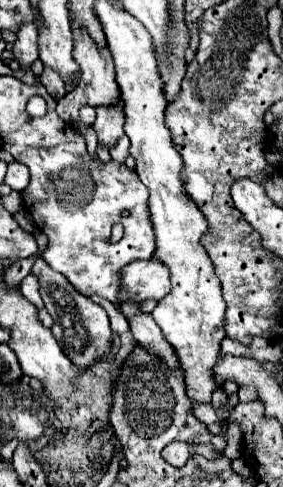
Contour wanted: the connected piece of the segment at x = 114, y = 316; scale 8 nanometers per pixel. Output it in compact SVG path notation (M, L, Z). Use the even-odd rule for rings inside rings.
M92 295L90 296L90 299L105 309L110 321L111 329L114 333L119 335L120 329L130 329L126 317L113 303L98 295Z

